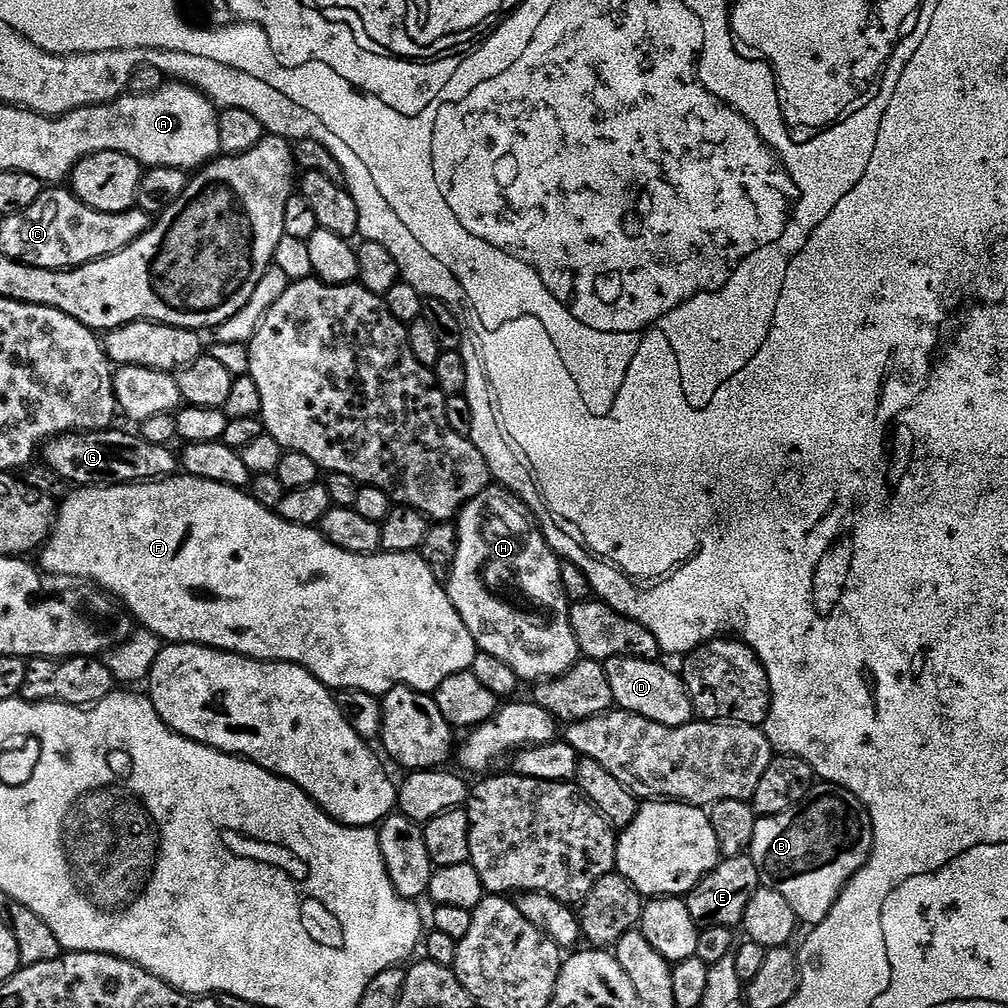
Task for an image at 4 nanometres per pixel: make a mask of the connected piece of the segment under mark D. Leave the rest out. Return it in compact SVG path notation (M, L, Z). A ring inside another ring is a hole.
M615 656L603 661L603 665L617 709L633 712L642 718L650 718L650 722L658 722L662 726L693 723L692 701L688 699L684 681L677 673L675 676L670 669L663 668L663 663L629 656Z

